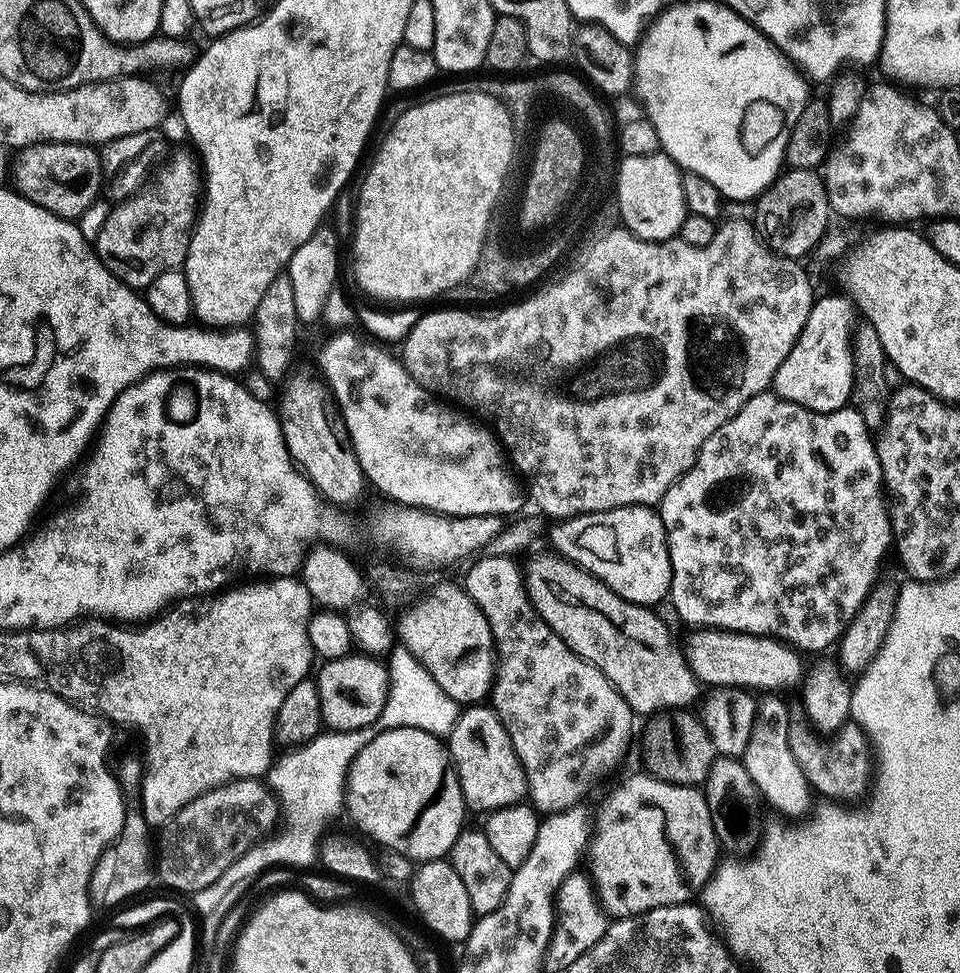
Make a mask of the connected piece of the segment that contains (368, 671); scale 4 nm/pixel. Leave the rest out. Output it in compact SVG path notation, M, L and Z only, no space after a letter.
M349 654L337 660L323 661L319 668L314 679L325 729L333 732L364 732L379 721L388 693L388 670L377 657Z

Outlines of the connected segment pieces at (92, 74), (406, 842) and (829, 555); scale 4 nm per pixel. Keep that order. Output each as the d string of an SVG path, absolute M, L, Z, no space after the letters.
M99 29L94 38L78 40L78 48L82 50L78 54L72 72L68 74L68 80L64 82L64 89L77 87L87 81L114 80L124 76L148 74L151 68L181 67L180 69L183 69L186 62L195 60L198 55L197 49L192 49L187 42L188 40L184 38L176 39L160 34L151 40L141 40L139 44L117 44L102 29Z
M385 728L377 731L377 736L367 741L364 749L359 752L352 760L352 765L348 768L348 780L344 786L344 806L347 815L352 815L352 820L369 836L372 840L377 840L380 848L389 848L390 850L398 850L398 854L402 854L406 859L413 862L423 862L425 860L442 860L451 853L454 842L458 838L458 834L463 832L466 827L464 821L464 812L466 813L466 805L464 795L460 789L460 779L456 777L456 770L452 766L452 758L448 755L445 741L438 736L432 736L426 730L418 730L417 728Z
M769 390L751 396L700 448L694 466L686 475L666 490L658 511L668 535L668 553L672 563L672 587L670 601L682 619L705 628L718 628L730 632L748 632L751 636L770 636L789 646L798 646L801 653L821 653L822 648L841 639L845 627L862 607L869 590L877 581L876 570L884 551L889 551L892 540L892 522L882 491L880 463L876 457L873 433L866 426L864 416L855 407L845 406L833 412L815 412L783 400Z

